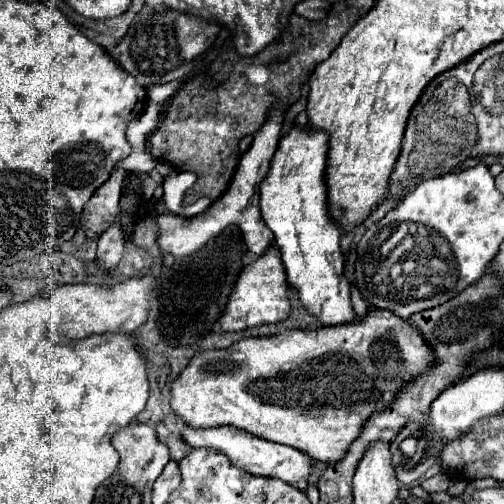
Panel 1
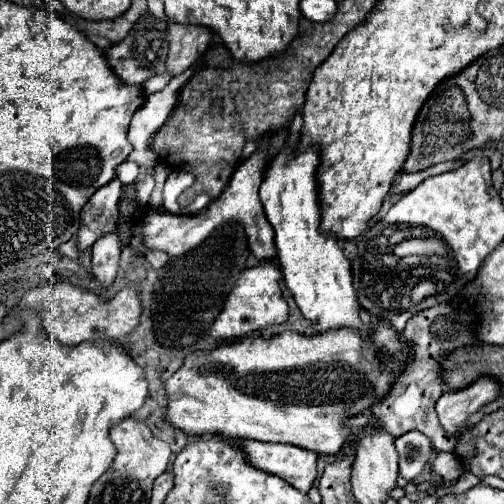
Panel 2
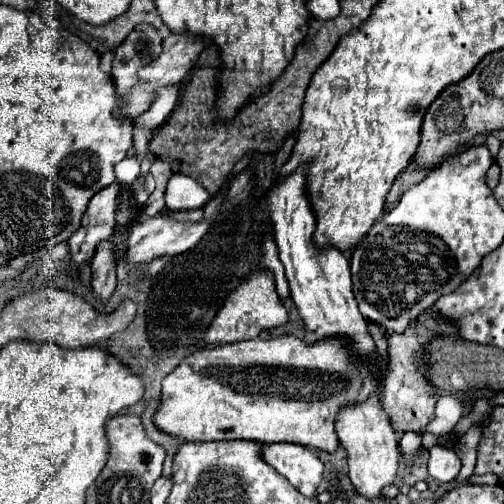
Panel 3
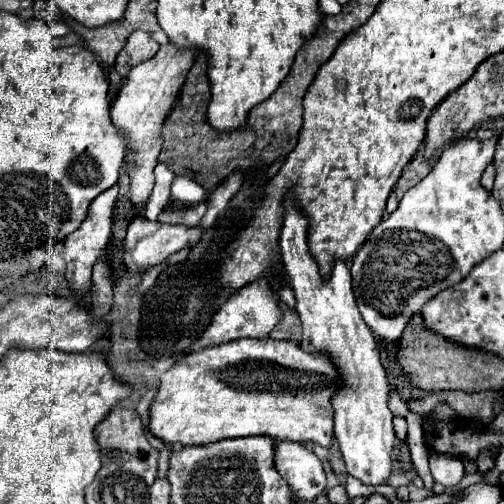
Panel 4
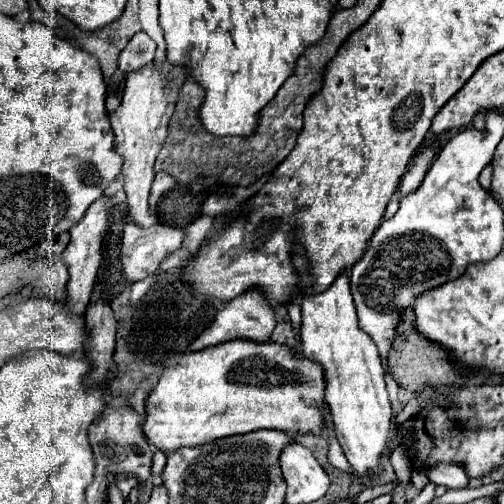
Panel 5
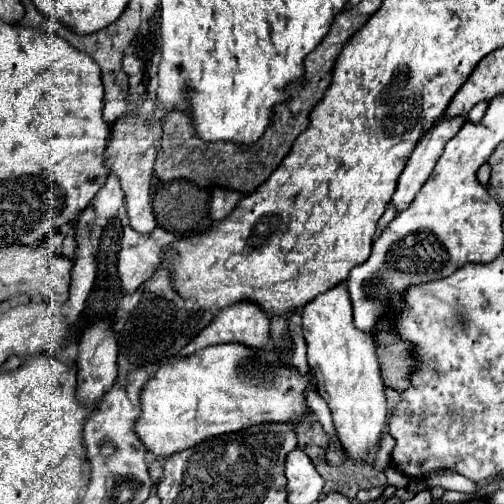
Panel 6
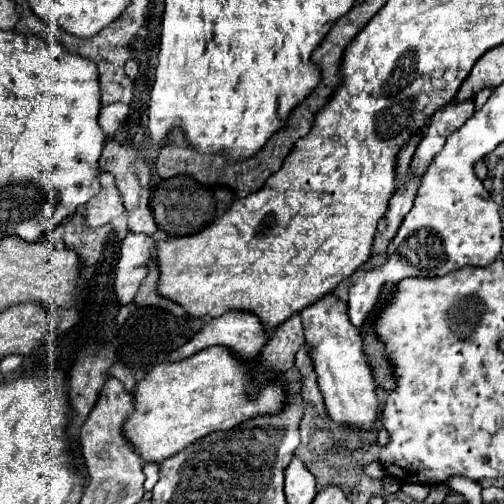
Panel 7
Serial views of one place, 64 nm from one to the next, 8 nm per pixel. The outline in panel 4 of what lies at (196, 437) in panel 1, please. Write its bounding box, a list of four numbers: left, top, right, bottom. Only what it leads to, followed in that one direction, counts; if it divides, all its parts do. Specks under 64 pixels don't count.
[274,442,326,500]

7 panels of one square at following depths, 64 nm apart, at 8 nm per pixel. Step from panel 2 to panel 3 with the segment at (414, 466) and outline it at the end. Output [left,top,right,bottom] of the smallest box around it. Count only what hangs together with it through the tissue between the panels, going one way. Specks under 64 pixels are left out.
[400,432,422,466]

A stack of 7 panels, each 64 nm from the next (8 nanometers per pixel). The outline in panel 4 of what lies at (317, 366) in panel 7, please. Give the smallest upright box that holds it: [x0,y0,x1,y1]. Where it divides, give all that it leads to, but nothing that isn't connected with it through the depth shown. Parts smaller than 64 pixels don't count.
[280,196,396,484]

